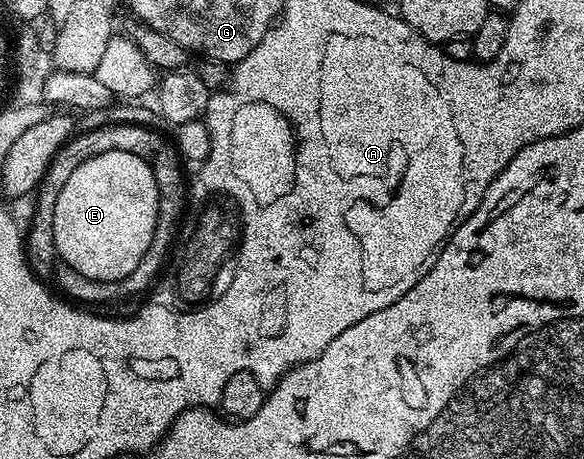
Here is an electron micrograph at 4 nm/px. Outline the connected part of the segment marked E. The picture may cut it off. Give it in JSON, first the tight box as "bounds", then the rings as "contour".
{"bounds":[54,150,158,282],"contour":[[[107,150],[74,168],[54,204],[54,244],[61,263],[99,282],[117,282],[146,256],[158,216],[154,172],[130,152]]]}

